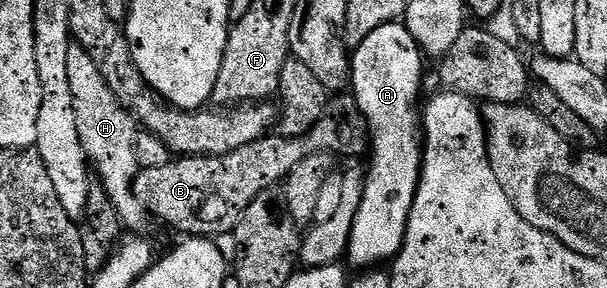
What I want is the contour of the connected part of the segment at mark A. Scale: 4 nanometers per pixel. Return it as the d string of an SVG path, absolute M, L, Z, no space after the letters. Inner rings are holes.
M399 21L390 23L389 25L381 25L381 29L373 29L373 33L369 33L369 37L365 37L365 41L361 41L354 48L351 55L351 82L350 90L355 96L357 105L361 109L361 113L367 118L367 128L371 130L371 141L369 144L369 160L371 159L371 168L366 168L365 182L363 185L363 196L361 197L361 205L357 209L357 217L353 221L353 233L349 237L349 245L347 246L346 258L351 259L351 263L355 269L375 269L380 265L386 264L388 261L394 260L403 248L405 241L405 233L407 232L407 222L409 221L409 213L413 209L413 201L415 194L419 188L419 174L423 171L423 144L424 136L421 134L421 111L415 108L419 103L419 86L423 83L423 59L424 52L419 46L419 42L411 36L409 29Z

